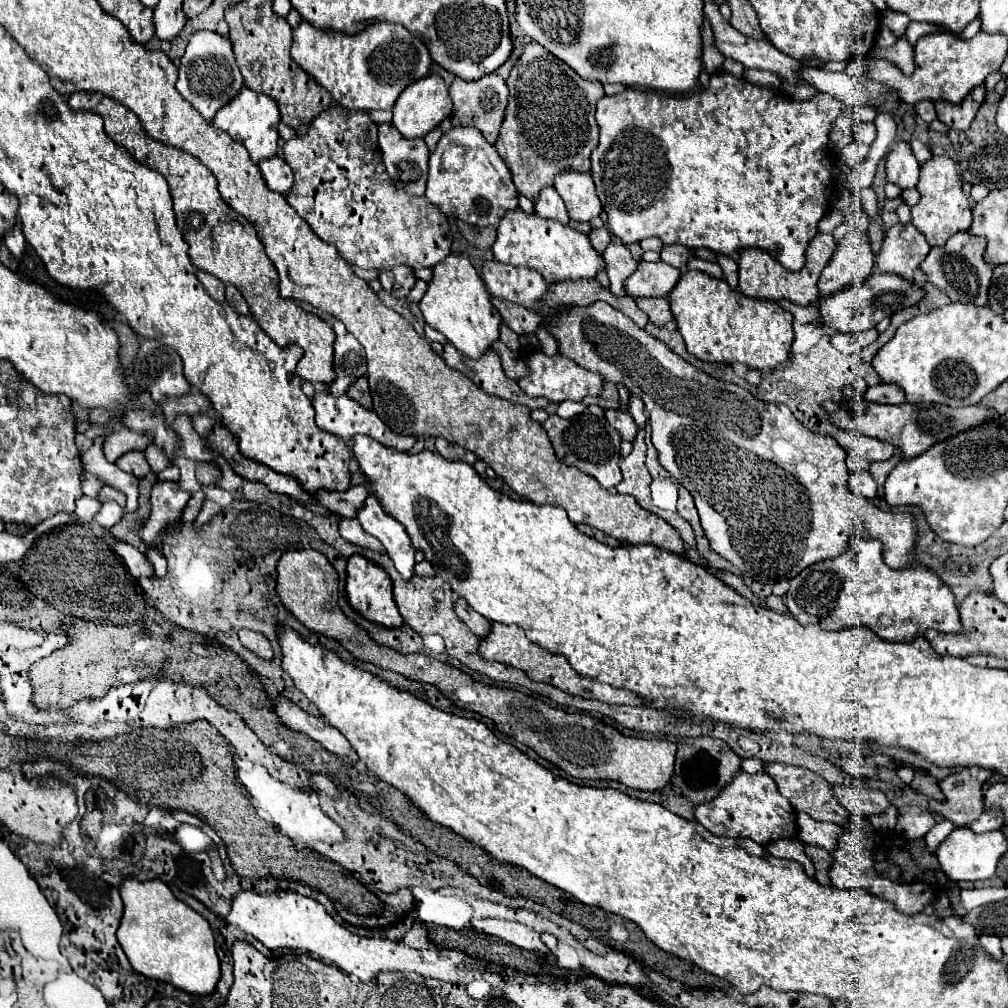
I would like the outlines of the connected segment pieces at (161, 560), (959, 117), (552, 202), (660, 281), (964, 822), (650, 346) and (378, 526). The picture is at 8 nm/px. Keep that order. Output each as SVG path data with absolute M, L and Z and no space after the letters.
M146 550L146 556L148 556L148 560L152 562L152 566L154 566L154 570L156 570L156 574L158 576L164 576L166 574L166 558L158 552L158 550Z
M978 86L974 92L970 92L970 96L966 96L966 100L962 100L962 104L934 104L938 120L942 120L952 130L968 130L980 104L984 102L984 96L986 88Z
M552 186L542 190L542 196L538 196L538 200L534 202L534 208L536 208L536 214L542 218L552 218L562 224L568 224L570 220L564 200L558 196L558 192Z
M640 262L638 270L626 280L626 290L632 298L638 296L668 296L680 280L680 270L664 262Z
M962 768L940 782L944 800L930 800L930 812L950 820L954 826L970 826L984 812L982 784L994 772L986 768Z
M488 260L480 268L480 276L492 296L522 304L540 312L544 320L550 320L550 332L558 336L560 352L572 356L582 368L598 372L604 380L626 384L630 392L644 400L650 412L652 444L658 450L660 464L692 494L710 548L732 562L744 576L762 584L790 580L806 566L842 554L854 536L880 540L884 544L882 556L890 568L902 568L912 562L916 542L914 518L910 514L882 512L864 496L850 492L844 448L834 438L808 430L796 420L788 406L756 400L748 390L708 376L608 304L598 302L586 308L574 306L556 310L542 308L540 296L548 282L530 268Z
M368 496L364 508L358 510L358 520L368 534L376 536L384 544L402 580L412 580L416 564L414 548L402 524L396 524L396 520L390 520L390 516L382 514L382 508L378 508L378 500L374 500L374 496Z

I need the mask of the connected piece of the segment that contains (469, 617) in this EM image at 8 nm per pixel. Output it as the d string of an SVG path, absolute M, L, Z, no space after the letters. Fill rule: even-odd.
M462 598L462 600L458 600L458 608L456 608L456 614L462 618L462 622L476 634L476 636L488 636L488 632L490 632L490 622L486 620L486 618L482 618L478 612L474 612L472 608L470 608L470 604Z

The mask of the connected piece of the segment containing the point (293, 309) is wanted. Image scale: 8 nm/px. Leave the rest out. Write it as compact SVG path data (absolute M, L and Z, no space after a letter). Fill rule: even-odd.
M76 92L68 98L68 104L72 110L92 110L104 118L104 130L106 134L120 146L124 146L140 164L160 172L168 186L170 194L174 198L174 212L176 212L176 224L180 232L184 234L184 240L188 242L190 250L188 256L192 264L204 272L210 272L212 276L220 278L224 284L234 284L240 288L242 296L246 298L252 316L256 322L268 332L268 336L280 344L300 344L304 348L304 358L298 362L298 376L302 380L308 380L312 384L324 384L328 386L334 380L334 368L332 368L332 356L334 356L334 330L320 320L314 314L304 312L296 302L280 298L278 294L278 272L270 258L266 256L262 242L252 228L252 224L238 212L226 206L222 200L218 188L216 188L216 176L202 166L192 154L186 154L184 150L178 150L174 146L166 146L154 138L150 138L140 118L122 106L120 102L98 94L98 92Z

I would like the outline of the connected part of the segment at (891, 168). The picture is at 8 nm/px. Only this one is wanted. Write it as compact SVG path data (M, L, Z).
M896 142L886 156L888 180L900 188L914 188L920 176L920 164L908 142Z

